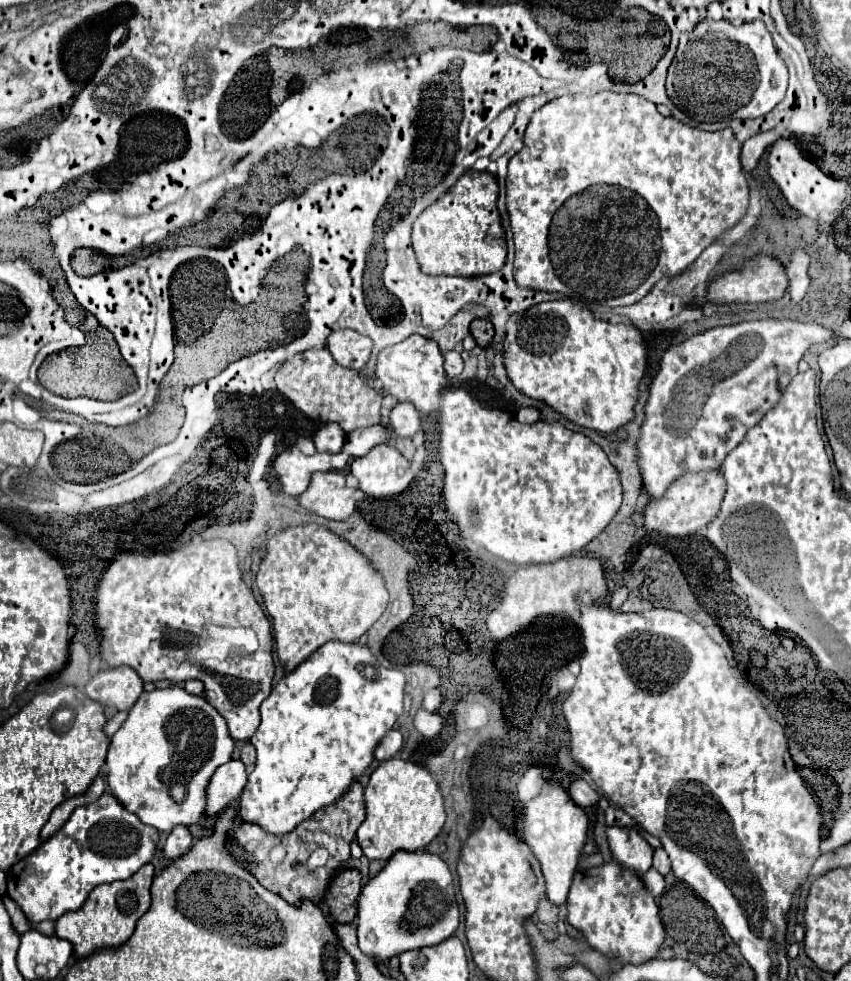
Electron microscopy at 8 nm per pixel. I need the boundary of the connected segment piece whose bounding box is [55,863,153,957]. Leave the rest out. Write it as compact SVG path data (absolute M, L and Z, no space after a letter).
M147 863L127 881L115 881L111 885L95 887L93 893L77 911L67 911L65 915L61 915L61 919L55 921L55 935L67 939L73 945L75 957L87 957L101 947L123 945L131 937L139 917L151 905L149 895L151 883L153 883L153 865Z

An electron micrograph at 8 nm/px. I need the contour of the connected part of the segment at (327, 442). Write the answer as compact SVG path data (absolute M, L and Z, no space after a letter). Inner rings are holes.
M325 423L313 437L317 451L321 453L339 453L345 443L345 433L337 423Z

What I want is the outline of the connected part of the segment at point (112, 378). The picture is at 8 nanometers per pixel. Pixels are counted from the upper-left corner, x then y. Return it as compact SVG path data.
M79 347L73 353L73 359L45 359L39 367L39 381L45 389L61 397L93 397L99 401L119 399L123 395L123 379L129 373L129 365L119 353L119 347L113 347L113 363L109 355L101 355L101 347Z

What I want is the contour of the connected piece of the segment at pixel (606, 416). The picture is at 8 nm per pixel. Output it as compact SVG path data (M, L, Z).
M567 299L537 303L521 315L511 315L503 339L503 365L509 381L519 393L533 401L543 401L571 423L605 435L617 433L619 427L635 419L635 403L639 399L639 383L647 369L647 353L649 345L633 323L607 323L597 319L589 309Z

